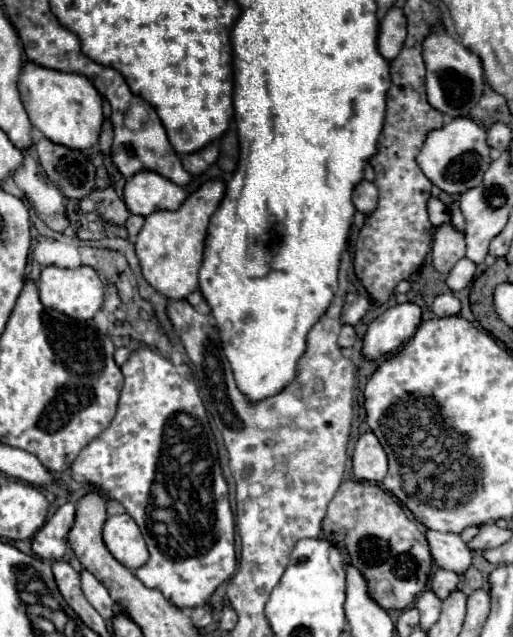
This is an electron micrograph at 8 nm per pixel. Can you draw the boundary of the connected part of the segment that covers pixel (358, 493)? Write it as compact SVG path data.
M344 481L328 505L322 533L336 547L350 553L352 563L368 577L372 599L386 611L406 609L426 589L432 571L428 541L416 523L408 519L396 497L382 487L364 481Z

